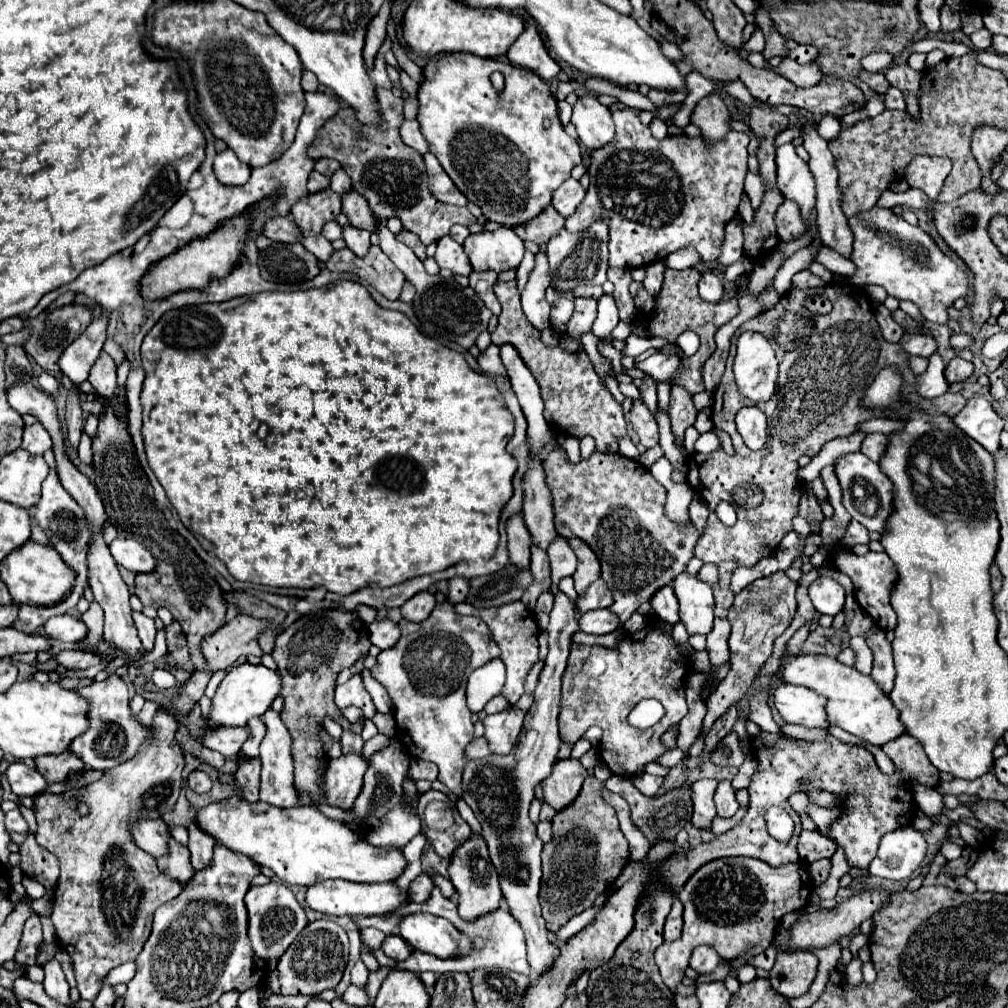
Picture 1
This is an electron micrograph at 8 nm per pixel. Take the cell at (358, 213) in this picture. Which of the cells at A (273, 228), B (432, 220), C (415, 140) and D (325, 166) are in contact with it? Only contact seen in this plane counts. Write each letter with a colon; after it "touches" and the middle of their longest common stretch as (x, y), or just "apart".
A: apart
B: touches (366, 201)
C: apart
D: apart

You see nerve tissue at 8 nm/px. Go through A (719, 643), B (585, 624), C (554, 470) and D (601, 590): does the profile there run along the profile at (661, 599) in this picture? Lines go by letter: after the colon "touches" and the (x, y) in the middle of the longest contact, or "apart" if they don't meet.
A: apart
B: apart
C: touches (658, 589)
D: apart

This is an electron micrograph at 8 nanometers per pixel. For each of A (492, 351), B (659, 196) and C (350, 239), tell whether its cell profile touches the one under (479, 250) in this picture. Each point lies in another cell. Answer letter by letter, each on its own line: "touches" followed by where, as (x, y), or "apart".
A: apart
B: apart
C: apart

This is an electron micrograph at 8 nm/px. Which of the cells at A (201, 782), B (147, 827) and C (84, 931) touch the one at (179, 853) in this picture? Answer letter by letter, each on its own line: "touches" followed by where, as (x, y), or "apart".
A: apart
B: touches (166, 849)
C: touches (166, 874)

